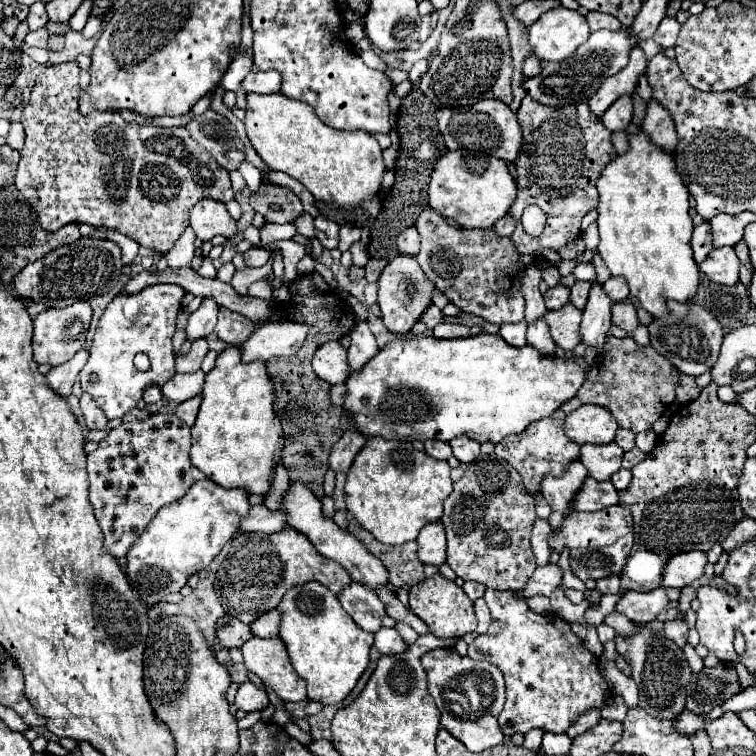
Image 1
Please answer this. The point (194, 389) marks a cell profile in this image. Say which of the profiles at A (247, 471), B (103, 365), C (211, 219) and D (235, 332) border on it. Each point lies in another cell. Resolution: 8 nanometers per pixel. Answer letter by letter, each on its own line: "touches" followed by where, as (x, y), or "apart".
A: touches (203, 383)
B: touches (168, 379)
C: apart
D: apart

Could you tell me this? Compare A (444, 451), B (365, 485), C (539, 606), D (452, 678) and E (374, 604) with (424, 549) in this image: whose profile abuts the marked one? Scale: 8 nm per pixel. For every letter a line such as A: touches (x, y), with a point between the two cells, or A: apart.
A: apart
B: touches (424, 526)
C: apart
D: apart
E: apart

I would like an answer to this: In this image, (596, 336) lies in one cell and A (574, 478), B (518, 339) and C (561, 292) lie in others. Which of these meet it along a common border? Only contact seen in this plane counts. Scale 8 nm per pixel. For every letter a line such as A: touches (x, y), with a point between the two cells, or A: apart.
A: apart
B: apart
C: apart

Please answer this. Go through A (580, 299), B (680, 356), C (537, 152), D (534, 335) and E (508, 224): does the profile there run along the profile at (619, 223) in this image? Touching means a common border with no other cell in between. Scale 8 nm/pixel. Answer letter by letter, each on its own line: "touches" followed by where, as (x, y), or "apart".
A: apart
B: touches (667, 308)
C: touches (597, 178)
D: apart
E: apart

